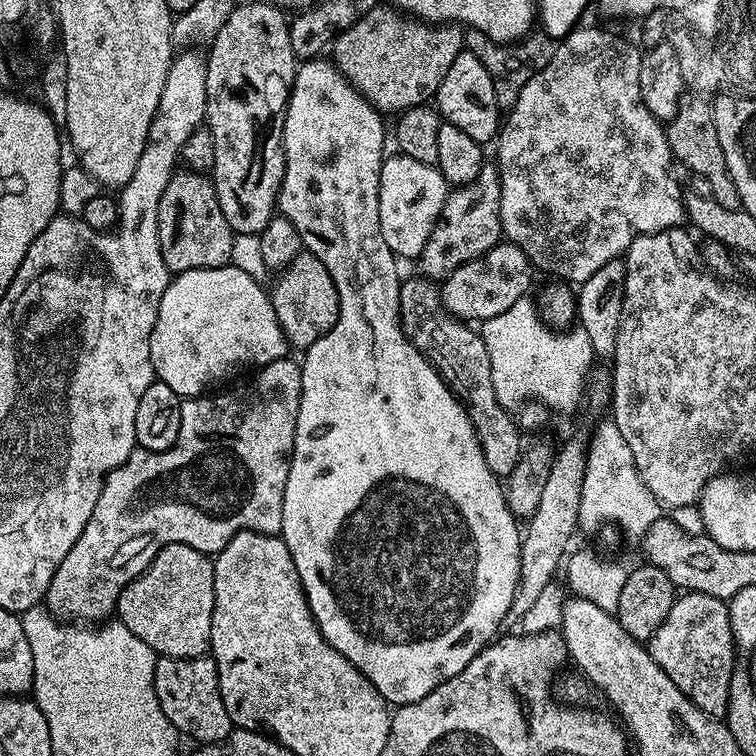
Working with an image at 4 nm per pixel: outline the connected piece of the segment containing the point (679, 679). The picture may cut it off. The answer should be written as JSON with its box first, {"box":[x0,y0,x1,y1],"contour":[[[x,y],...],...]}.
{"box":[646,591,738,717],"contour":[[[685,591],[677,595],[670,606],[670,614],[666,614],[662,626],[654,630],[646,647],[654,662],[666,670],[670,682],[674,682],[698,710],[708,716],[724,717],[732,670],[738,664],[738,649],[730,630],[730,614],[725,601],[701,592]]]}

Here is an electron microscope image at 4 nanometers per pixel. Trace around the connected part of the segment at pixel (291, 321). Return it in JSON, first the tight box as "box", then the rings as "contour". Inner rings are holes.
{"box":[270,250,340,350],"contour":[[[307,250],[299,252],[275,278],[276,285],[270,288],[274,314],[289,345],[293,349],[307,350],[331,330],[334,322],[338,322],[340,299],[334,278],[330,278],[330,270],[326,270],[326,266],[322,266],[322,262]]]}

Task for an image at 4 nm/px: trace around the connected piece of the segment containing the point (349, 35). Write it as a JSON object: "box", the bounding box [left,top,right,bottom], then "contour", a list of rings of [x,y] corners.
{"box":[330,4,465,114],"contour":[[[380,4],[377,8],[372,8],[364,17],[353,19],[352,25],[345,31],[339,32],[335,40],[332,41],[330,49],[330,59],[335,64],[337,70],[342,73],[346,79],[356,87],[368,101],[371,102],[377,108],[381,114],[399,114],[405,112],[407,108],[412,108],[416,104],[423,104],[431,101],[435,97],[438,86],[442,86],[442,78],[446,78],[446,70],[450,70],[451,64],[454,62],[454,58],[458,58],[458,54],[465,51],[464,44],[465,29],[455,24],[429,24],[422,20],[417,20],[399,10],[395,7]]]}

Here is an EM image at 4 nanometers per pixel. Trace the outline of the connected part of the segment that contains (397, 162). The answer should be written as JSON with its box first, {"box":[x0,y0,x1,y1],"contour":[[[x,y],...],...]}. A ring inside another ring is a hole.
{"box":[378,154,450,261],"contour":[[[403,154],[395,155],[385,155],[382,162],[378,186],[378,222],[386,246],[390,246],[396,257],[404,259],[405,256],[415,261],[422,254],[426,238],[430,238],[430,230],[434,230],[442,214],[450,185],[435,164],[418,162],[418,158]]]}

